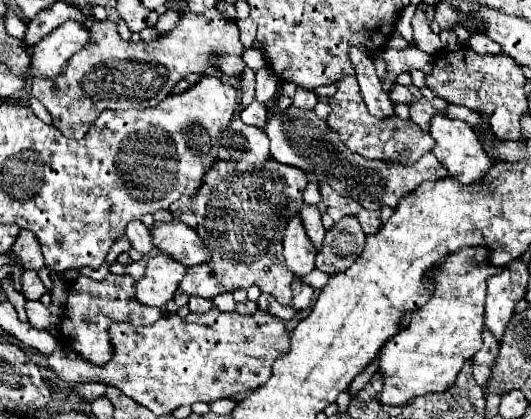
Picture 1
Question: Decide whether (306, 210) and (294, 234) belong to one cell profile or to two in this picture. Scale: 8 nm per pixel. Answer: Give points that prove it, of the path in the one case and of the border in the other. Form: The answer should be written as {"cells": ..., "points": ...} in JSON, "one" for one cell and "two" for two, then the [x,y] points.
{"cells":"two","points":[[298,216],[301,218],[301,221],[303,222],[305,231],[307,232],[307,235],[309,236],[309,239],[311,240],[313,247],[318,252]]}

